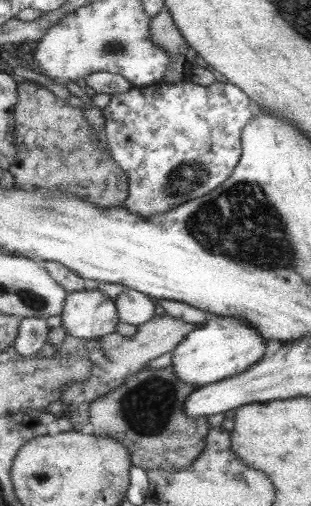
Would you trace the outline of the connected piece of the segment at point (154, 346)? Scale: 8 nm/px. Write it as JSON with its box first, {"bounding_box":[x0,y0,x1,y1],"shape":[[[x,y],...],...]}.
{"bounding_box":[52,312,196,431],"shape":[[[158,312],[148,322],[141,324],[132,337],[125,337],[114,332],[100,339],[80,339],[68,334],[64,342],[57,346],[56,354],[52,357],[56,358],[57,356],[60,359],[83,357],[94,365],[91,368],[90,379],[85,380],[85,382],[67,384],[65,392],[63,392],[63,404],[67,409],[67,416],[74,425],[74,430],[80,431],[84,425],[89,423],[91,403],[123,386],[127,379],[135,376],[139,371],[143,371],[152,361],[165,356],[167,353],[174,352],[196,327],[196,324],[190,324]]]}

